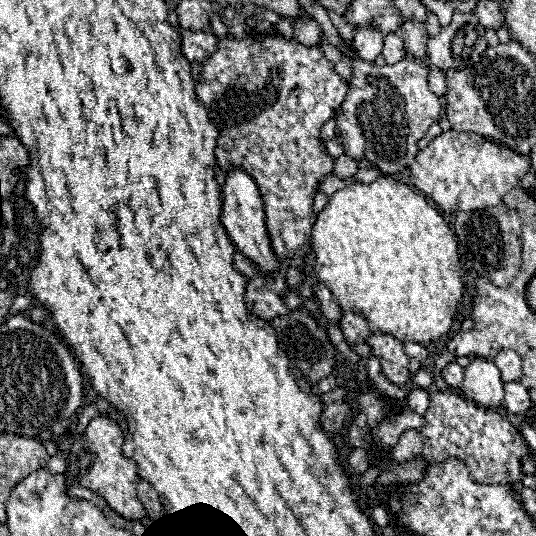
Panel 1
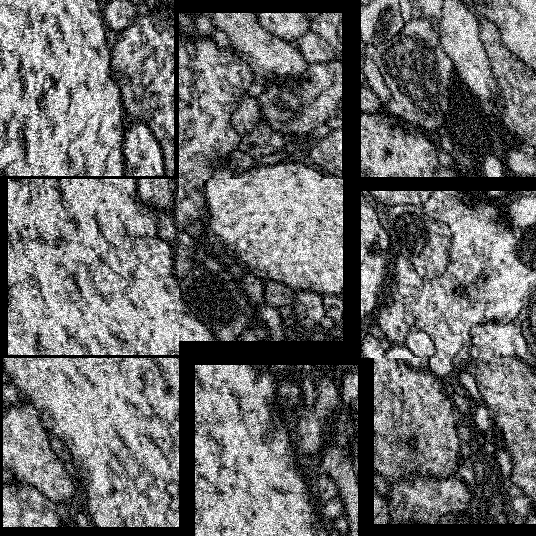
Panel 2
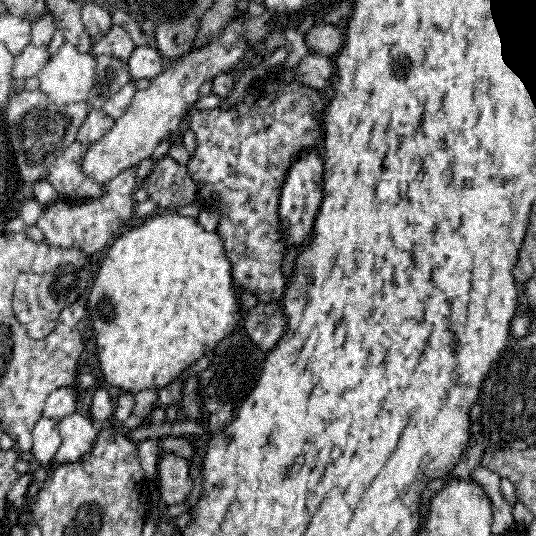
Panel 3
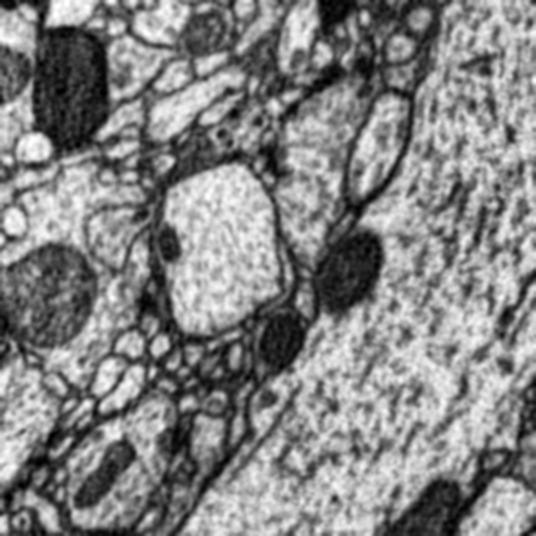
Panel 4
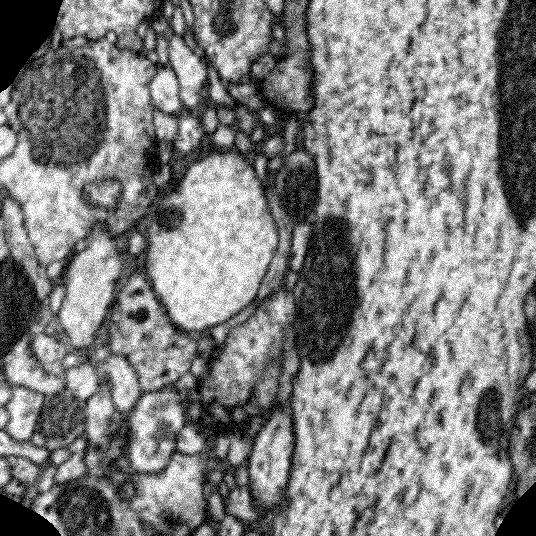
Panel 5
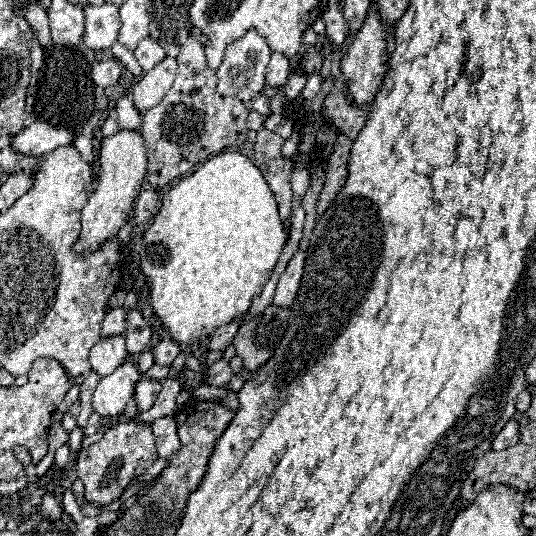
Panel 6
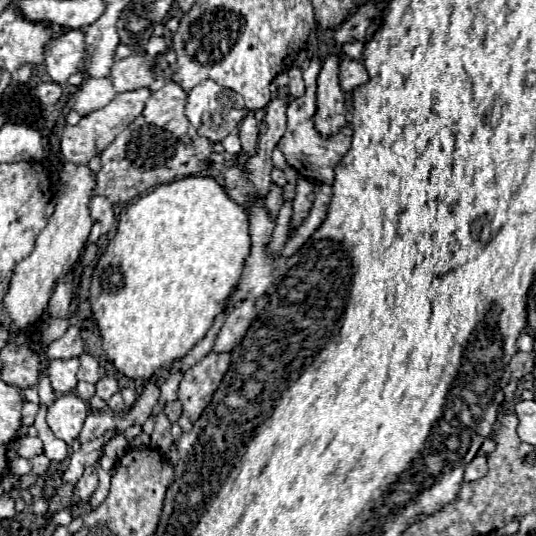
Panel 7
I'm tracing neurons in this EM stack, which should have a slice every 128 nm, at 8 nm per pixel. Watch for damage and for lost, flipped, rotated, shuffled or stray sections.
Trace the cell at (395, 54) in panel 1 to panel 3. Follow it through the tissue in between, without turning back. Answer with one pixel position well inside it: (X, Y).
(114, 106)

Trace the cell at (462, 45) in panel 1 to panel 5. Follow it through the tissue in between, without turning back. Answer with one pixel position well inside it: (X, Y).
(24, 405)

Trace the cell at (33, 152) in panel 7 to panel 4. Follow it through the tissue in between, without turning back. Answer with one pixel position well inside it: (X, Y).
(34, 149)

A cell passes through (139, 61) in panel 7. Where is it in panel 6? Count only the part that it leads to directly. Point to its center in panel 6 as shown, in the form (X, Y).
(148, 53)

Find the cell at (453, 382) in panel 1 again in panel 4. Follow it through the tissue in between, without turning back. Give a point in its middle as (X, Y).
(159, 347)

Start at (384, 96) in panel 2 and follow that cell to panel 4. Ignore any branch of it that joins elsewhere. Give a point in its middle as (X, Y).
(131, 113)

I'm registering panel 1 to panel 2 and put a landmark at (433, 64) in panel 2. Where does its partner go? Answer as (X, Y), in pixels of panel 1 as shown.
(522, 79)

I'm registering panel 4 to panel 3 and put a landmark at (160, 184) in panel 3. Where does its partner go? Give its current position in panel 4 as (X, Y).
(234, 136)

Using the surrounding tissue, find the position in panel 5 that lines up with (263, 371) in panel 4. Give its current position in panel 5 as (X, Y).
(303, 157)

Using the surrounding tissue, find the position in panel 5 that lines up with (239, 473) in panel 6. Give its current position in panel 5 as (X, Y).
(341, 64)

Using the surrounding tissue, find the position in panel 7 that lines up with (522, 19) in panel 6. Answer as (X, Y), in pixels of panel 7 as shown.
(482, 70)

